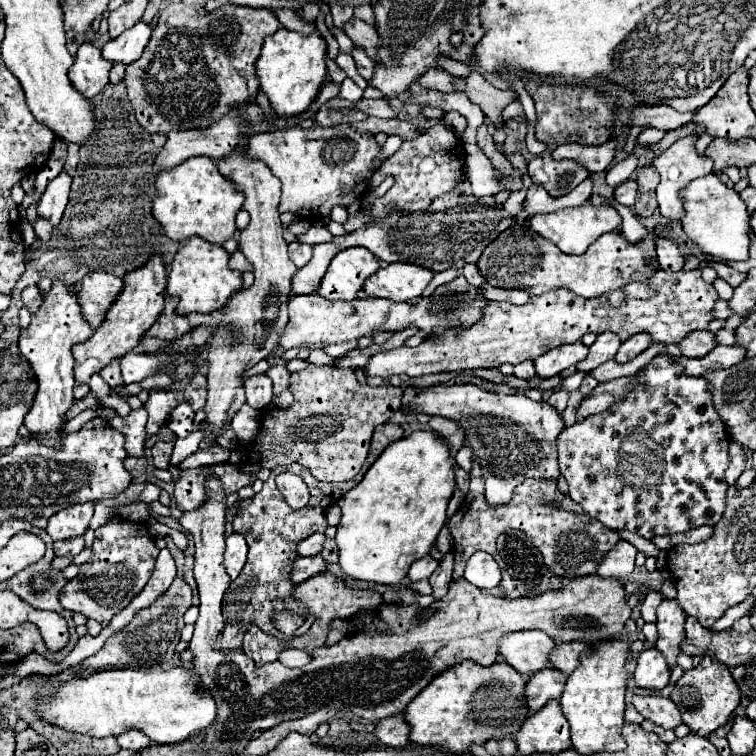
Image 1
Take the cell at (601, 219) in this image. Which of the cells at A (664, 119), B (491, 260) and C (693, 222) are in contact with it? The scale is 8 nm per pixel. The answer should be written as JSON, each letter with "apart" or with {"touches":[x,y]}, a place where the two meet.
{"A":"apart","B":{"touches":[564,251]},"C":"apart"}

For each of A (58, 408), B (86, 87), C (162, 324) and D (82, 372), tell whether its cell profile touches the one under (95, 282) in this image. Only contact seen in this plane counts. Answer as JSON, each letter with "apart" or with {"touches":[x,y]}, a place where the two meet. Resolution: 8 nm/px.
{"A":{"touches":[81,311]},"B":"apart","C":"apart","D":{"touches":[111,303]}}

